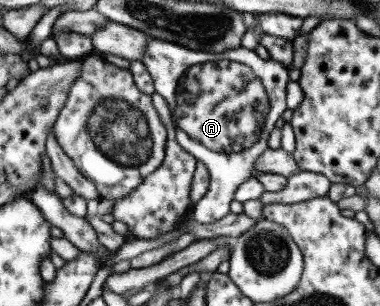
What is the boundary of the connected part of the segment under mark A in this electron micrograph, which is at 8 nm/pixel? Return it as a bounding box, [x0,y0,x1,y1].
[140,37,289,224]

